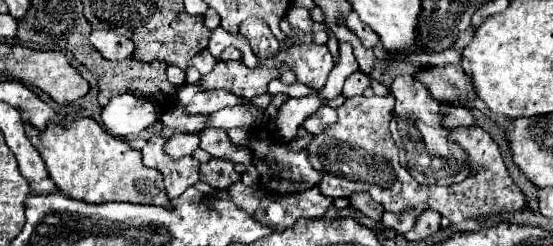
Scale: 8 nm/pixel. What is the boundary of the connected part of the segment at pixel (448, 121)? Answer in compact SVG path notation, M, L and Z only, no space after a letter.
M449 105L445 107L447 113L443 115L443 125L445 127L471 127L473 125L473 115L465 109L465 107L457 107L457 105Z

